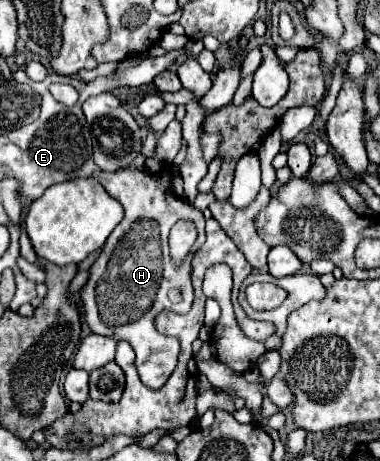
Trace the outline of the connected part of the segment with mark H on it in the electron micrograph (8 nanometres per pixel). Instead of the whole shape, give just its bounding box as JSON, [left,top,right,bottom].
[81,132,205,390]

